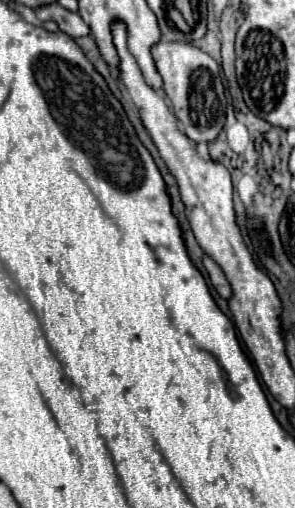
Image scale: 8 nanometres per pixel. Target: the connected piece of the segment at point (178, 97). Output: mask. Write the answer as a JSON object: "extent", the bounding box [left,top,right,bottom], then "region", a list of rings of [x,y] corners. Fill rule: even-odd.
{"extent":[152,39,226,143],"region":[[[164,39],[152,47],[152,57],[158,73],[164,79],[164,93],[170,99],[170,109],[182,123],[182,131],[194,143],[216,141],[226,123],[226,95],[218,63],[190,43],[174,43]]]}

